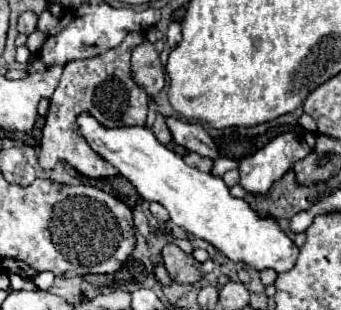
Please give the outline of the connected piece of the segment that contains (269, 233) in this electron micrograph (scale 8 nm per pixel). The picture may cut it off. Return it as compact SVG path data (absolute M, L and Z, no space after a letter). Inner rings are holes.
M89 114L79 116L77 122L91 148L111 162L121 176L137 188L143 200L163 204L179 228L213 244L229 260L247 264L257 272L267 268L287 272L293 268L299 248L281 230L277 218L271 218L271 214L259 214L243 198L233 198L223 178L187 166L181 156L159 144L149 128L103 128Z

